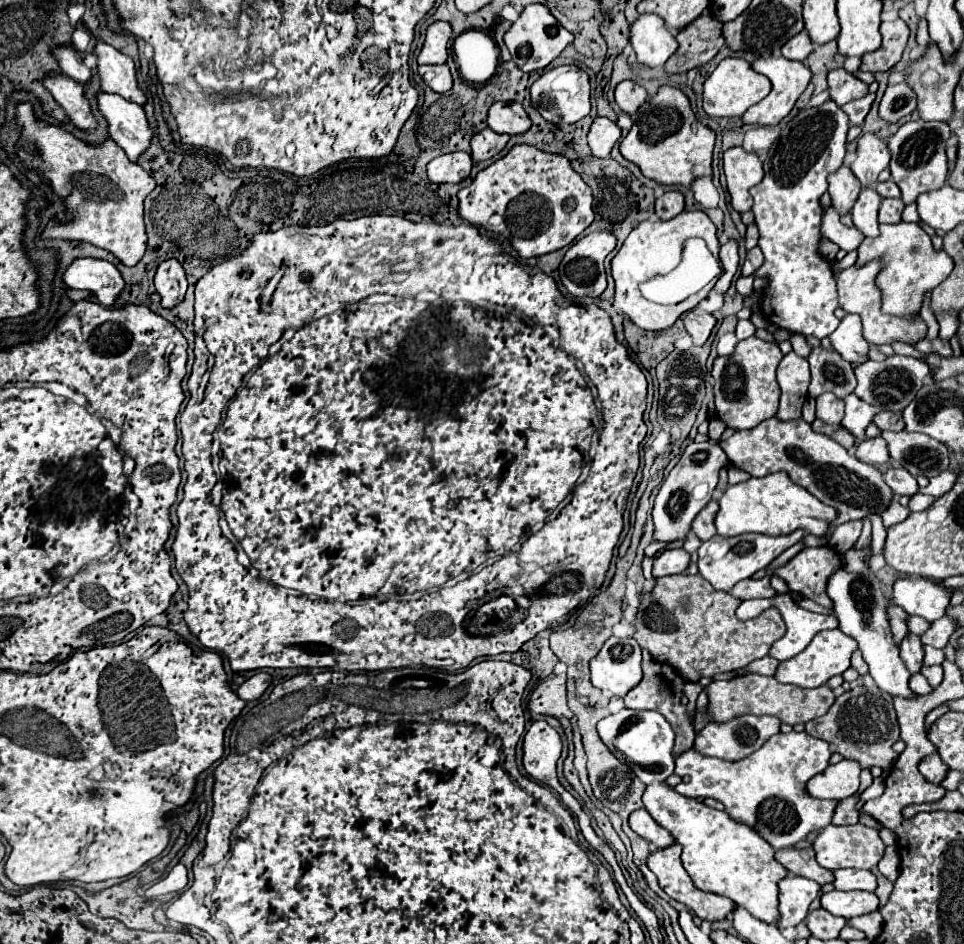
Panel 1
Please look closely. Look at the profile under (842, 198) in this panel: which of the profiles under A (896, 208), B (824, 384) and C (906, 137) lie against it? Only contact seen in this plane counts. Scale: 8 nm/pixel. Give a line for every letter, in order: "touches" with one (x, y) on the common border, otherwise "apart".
A: apart
B: apart
C: apart

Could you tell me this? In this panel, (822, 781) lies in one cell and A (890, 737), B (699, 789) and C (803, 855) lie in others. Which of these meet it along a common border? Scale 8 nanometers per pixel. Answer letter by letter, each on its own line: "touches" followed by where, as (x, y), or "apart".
A: touches (853, 760)
B: touches (813, 796)
C: apart

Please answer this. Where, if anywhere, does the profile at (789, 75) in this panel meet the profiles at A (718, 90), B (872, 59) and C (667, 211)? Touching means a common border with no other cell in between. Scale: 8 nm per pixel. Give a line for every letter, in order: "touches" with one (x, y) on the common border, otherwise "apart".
A: touches (765, 96)
B: apart
C: apart

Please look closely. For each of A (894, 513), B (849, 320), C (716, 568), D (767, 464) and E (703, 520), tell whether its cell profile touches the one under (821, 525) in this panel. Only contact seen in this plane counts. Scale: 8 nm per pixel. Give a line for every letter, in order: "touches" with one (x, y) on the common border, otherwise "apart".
A: apart
B: apart
C: touches (762, 533)
D: touches (805, 489)
E: touches (715, 516)

